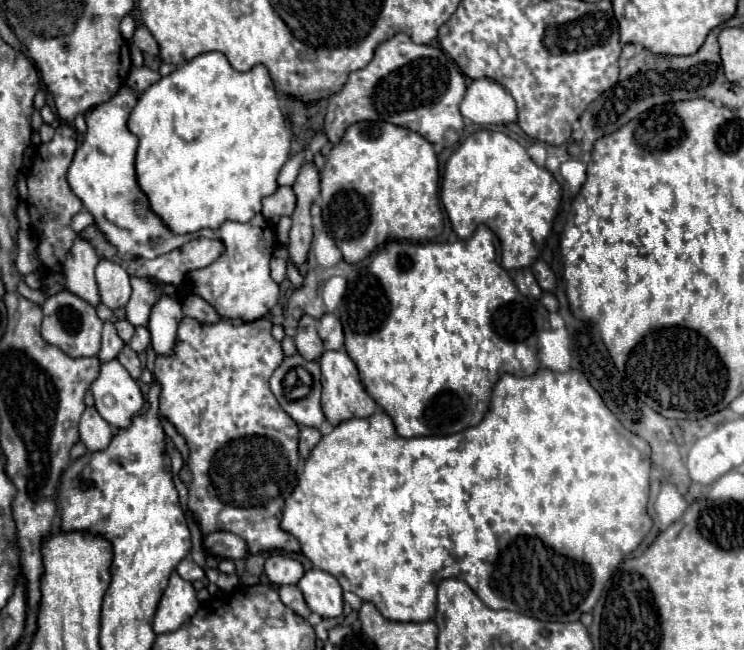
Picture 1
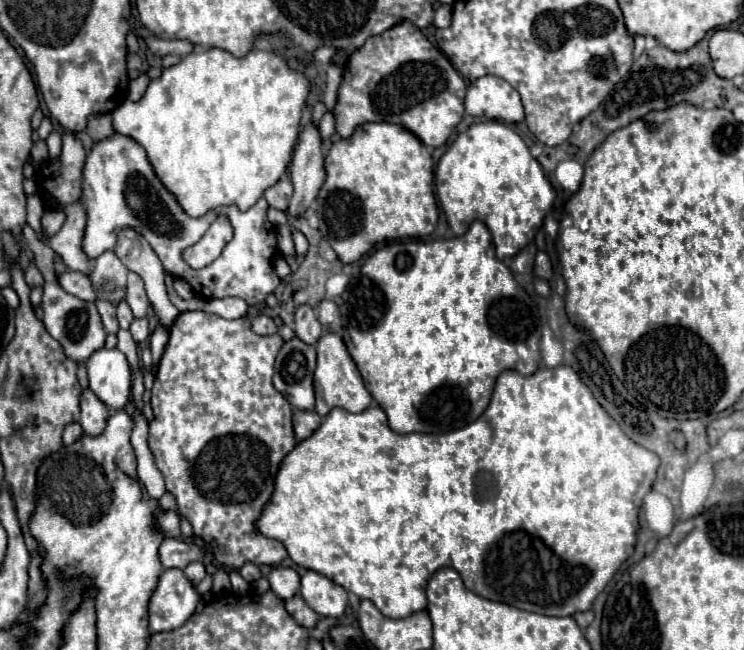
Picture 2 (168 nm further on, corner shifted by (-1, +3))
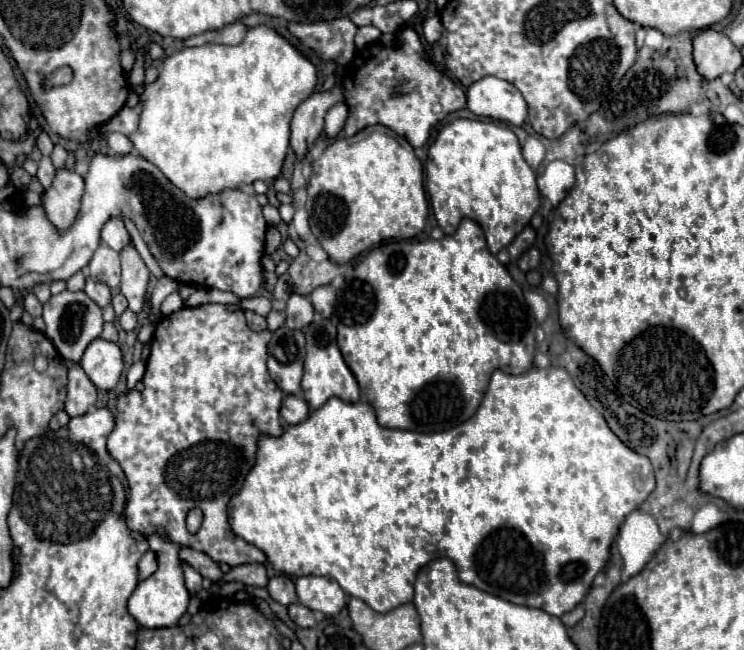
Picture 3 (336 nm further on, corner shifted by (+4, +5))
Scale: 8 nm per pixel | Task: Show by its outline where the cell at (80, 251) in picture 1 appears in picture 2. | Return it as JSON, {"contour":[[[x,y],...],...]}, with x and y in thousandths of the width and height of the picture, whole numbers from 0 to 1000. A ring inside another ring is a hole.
{"contour":[[[99,309],[99,312],[86,315],[83,325],[89,328],[89,340],[86,340],[83,352],[75,362],[70,362],[67,368],[62,368],[59,374],[83,395],[83,402],[91,408],[91,414],[121,420],[118,417],[121,398],[116,398],[116,392],[110,386],[110,362],[113,362],[113,349],[116,349],[113,315],[108,309]]]}

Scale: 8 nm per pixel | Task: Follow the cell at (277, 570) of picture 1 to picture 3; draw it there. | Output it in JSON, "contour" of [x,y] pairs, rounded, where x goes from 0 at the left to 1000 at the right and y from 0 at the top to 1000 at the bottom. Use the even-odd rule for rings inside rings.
{"contour":[[[375,882],[370,888],[362,891],[362,900],[359,900],[359,909],[362,909],[362,918],[378,931],[391,931],[391,928],[399,928],[399,912],[397,912],[397,897],[391,888]]]}

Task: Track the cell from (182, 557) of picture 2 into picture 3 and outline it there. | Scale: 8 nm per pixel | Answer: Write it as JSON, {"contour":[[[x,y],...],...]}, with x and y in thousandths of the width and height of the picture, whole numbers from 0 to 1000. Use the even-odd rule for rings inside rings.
{"contour":[[[200,845],[187,863],[187,891],[198,891],[211,878],[211,854]]]}

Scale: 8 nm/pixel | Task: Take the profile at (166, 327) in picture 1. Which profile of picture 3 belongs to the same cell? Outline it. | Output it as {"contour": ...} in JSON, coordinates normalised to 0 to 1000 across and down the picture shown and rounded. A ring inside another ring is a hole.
{"contour":[[[160,334],[147,337],[141,343],[141,349],[136,355],[136,368],[138,368],[138,374],[144,374],[155,386],[163,386],[163,383],[168,383],[168,377],[176,377],[176,365],[168,352],[165,337],[160,337]]]}

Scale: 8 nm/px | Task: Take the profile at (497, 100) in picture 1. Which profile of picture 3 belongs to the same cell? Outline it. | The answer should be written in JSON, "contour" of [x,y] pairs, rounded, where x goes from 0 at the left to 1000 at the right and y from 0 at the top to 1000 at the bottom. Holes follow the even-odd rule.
{"contour":[[[649,118],[638,125],[633,134],[628,134],[628,168],[644,180],[660,180],[665,186],[676,186],[687,192],[703,192],[708,180],[708,158],[703,146],[687,128],[668,118]]]}

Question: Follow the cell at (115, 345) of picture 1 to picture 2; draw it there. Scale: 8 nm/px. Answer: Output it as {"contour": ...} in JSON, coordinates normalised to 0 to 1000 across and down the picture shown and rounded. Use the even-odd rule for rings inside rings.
{"contour":[[[129,460],[126,463],[129,472],[132,472],[132,482],[140,494],[140,503],[145,512],[156,512],[159,509],[159,491],[156,491],[156,469],[148,466],[148,463],[137,463],[137,460]]]}

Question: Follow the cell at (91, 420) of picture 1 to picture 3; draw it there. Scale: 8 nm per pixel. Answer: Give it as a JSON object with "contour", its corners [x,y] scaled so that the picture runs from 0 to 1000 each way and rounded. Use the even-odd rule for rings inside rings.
{"contour":[[[98,562],[93,568],[93,592],[90,592],[90,617],[87,632],[95,642],[114,638],[130,617],[130,598],[109,568],[109,562]]]}

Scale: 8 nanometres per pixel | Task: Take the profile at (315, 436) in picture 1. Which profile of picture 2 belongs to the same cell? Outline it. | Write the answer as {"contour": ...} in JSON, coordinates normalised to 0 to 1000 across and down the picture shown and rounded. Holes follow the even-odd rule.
{"contour":[[[395,632],[392,651],[395,651],[398,675],[406,678],[406,675],[417,672],[419,663],[425,663],[430,657],[430,642],[425,632]]]}

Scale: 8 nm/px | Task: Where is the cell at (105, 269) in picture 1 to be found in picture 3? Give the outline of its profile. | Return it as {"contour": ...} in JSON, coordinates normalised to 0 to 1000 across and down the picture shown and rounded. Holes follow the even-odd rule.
{"contour":[[[141,374],[133,377],[125,398],[120,402],[120,426],[125,432],[141,435],[149,445],[160,442],[163,432],[163,411],[160,411],[160,389],[147,383]]]}

